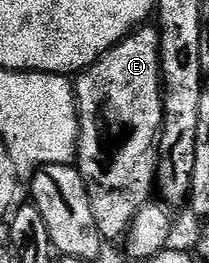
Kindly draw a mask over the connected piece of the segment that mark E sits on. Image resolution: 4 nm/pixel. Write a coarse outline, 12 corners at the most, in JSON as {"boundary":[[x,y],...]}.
{"boundary":[[142,25],[75,79],[75,166],[102,240],[157,182],[161,33]]}

